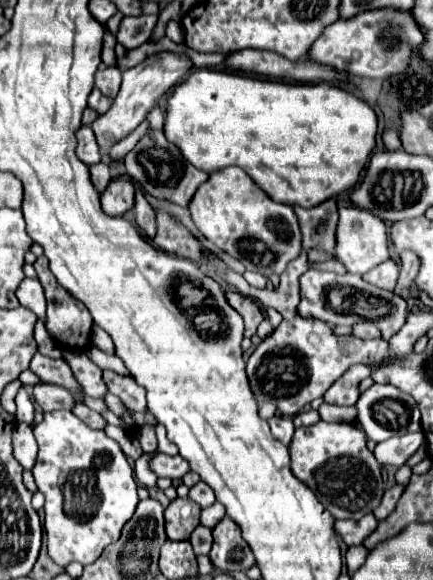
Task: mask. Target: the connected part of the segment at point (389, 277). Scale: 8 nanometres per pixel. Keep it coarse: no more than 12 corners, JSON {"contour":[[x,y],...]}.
{"contour":[[383,261],[363,275],[379,289],[393,291],[399,277],[395,261]]}

